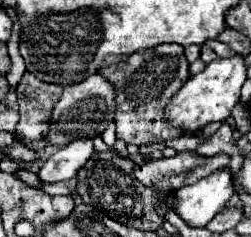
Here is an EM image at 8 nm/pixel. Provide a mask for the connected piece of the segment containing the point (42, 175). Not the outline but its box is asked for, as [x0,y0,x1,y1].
[38,140,96,182]

